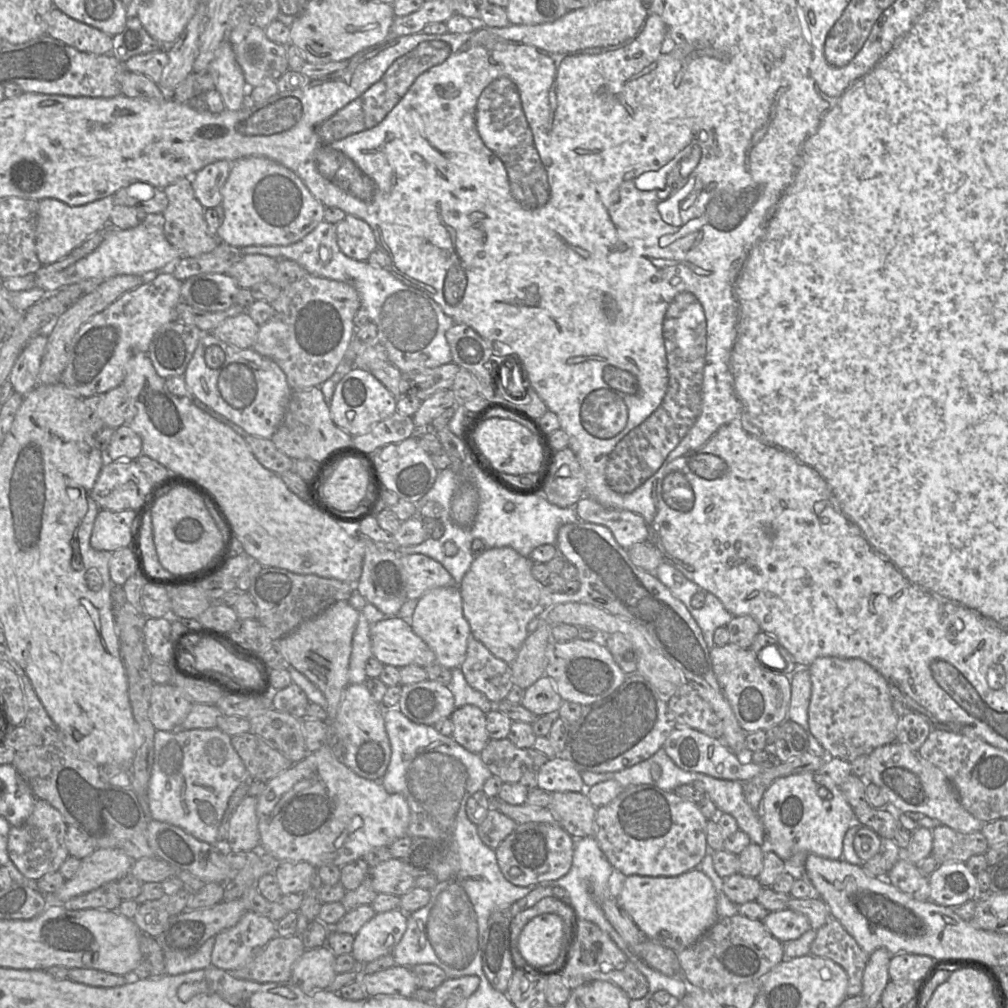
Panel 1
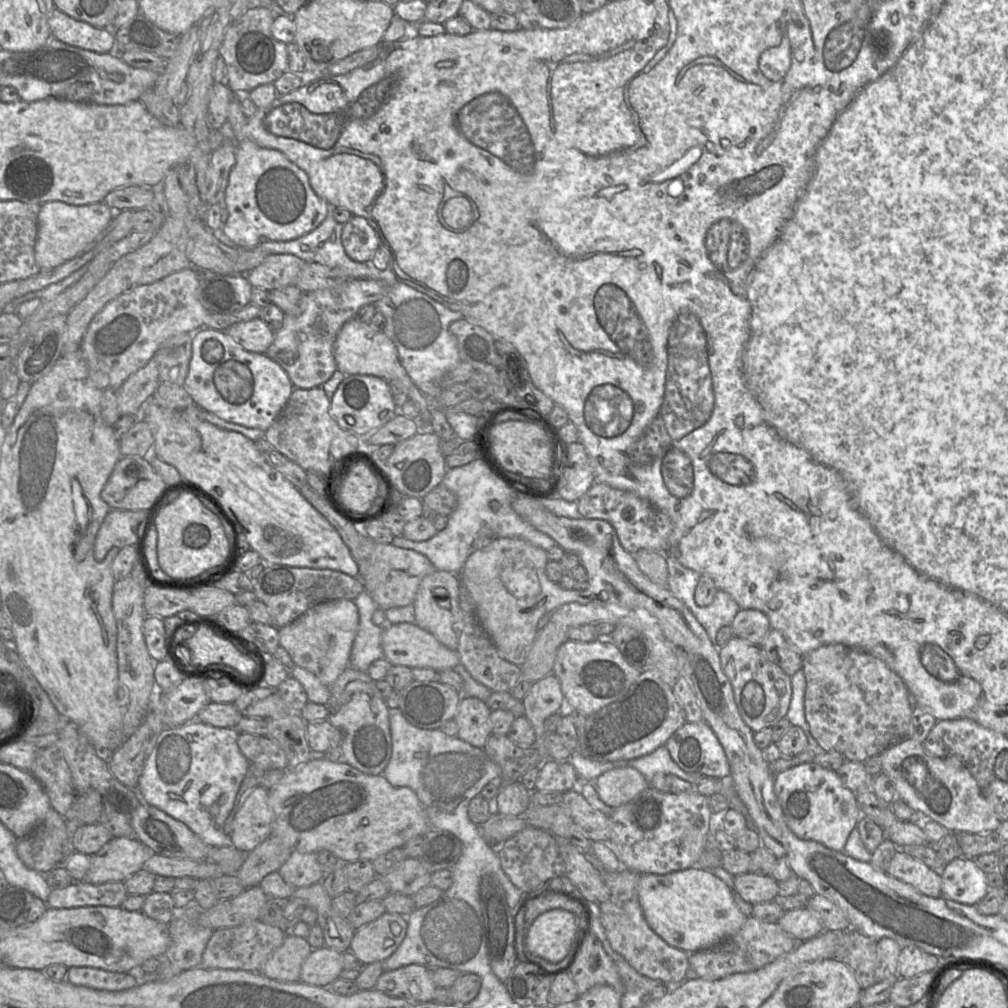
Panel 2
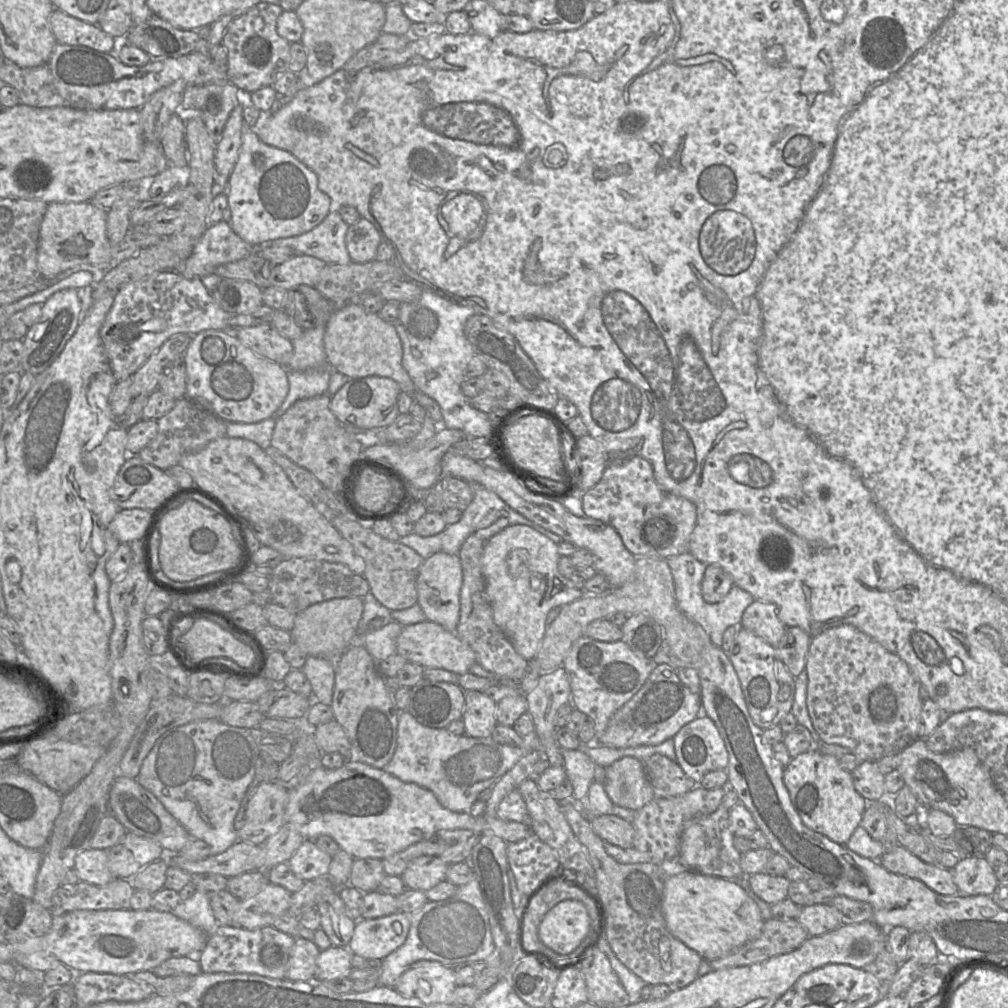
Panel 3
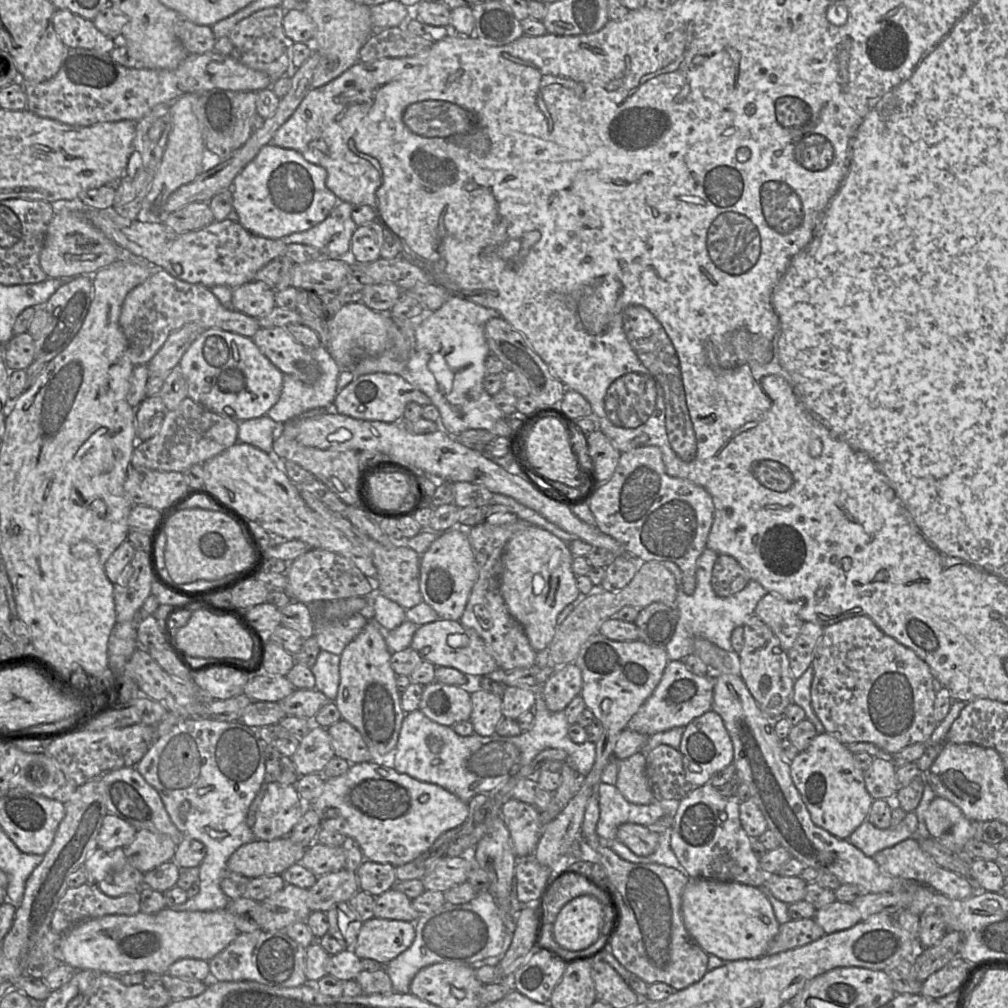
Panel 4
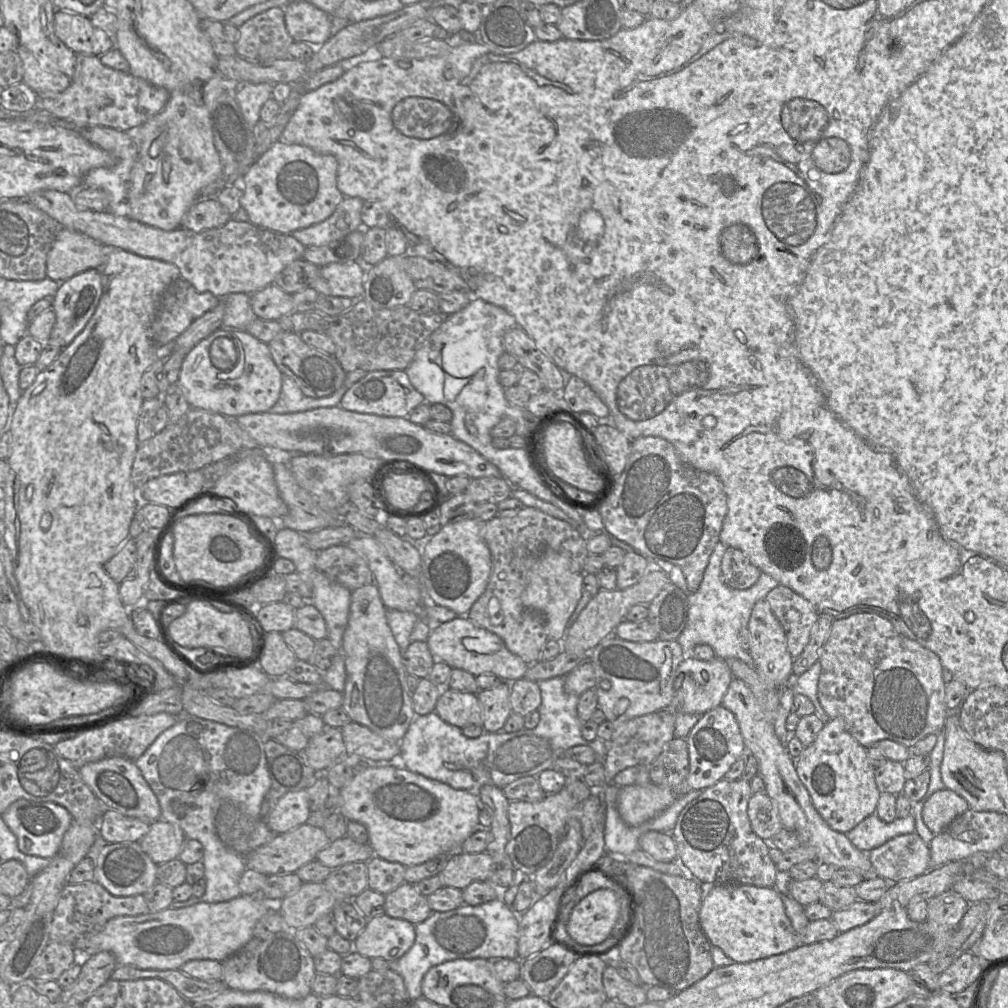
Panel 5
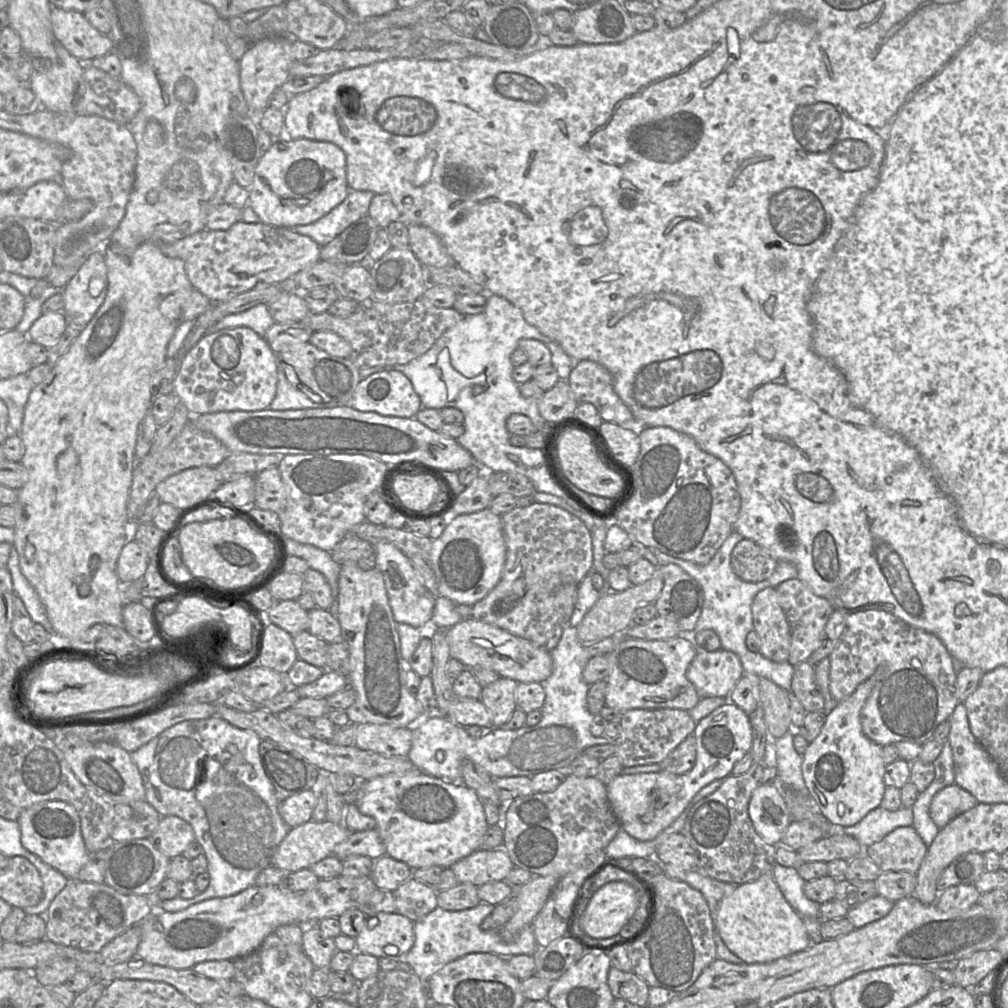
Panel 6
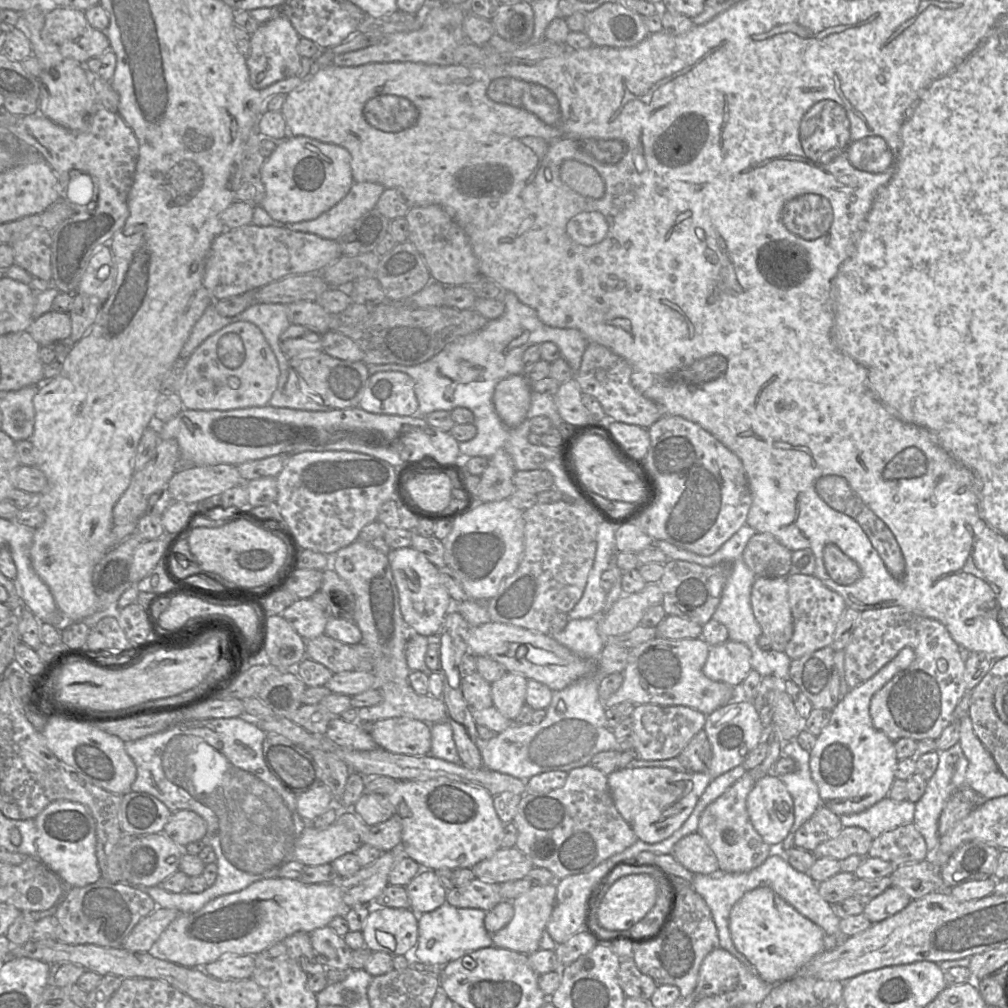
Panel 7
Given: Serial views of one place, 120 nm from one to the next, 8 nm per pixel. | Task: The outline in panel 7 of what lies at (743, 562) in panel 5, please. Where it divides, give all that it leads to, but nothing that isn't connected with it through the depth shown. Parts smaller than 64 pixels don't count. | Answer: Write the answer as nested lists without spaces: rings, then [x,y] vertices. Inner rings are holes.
[[[756,532],[743,551],[743,560],[756,577],[787,577],[791,557],[792,551],[772,534],[764,532]]]

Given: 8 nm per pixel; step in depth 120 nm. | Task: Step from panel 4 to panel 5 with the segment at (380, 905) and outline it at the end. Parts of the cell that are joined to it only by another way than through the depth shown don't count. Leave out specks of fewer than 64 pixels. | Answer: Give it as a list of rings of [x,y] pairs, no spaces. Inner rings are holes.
[[[404,882],[385,896],[385,914],[416,925],[425,921],[432,910],[427,897],[419,893],[414,884]]]

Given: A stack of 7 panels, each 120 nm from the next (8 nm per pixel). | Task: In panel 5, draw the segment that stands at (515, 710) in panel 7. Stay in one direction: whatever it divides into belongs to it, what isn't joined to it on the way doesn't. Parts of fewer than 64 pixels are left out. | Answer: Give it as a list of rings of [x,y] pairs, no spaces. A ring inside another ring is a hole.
[[[502,681],[498,686],[479,690],[477,697],[483,708],[483,730],[485,733],[503,731],[507,718],[512,713],[510,705],[510,683]]]

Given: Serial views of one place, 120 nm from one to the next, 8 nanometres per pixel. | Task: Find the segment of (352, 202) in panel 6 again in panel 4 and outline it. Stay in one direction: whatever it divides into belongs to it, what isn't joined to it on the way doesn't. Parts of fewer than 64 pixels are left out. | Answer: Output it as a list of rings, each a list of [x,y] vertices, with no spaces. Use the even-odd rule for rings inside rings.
[[[339,201],[325,220],[309,230],[281,238],[286,244],[305,244],[323,252],[329,259],[350,258],[351,238],[357,225],[351,217],[352,205]]]

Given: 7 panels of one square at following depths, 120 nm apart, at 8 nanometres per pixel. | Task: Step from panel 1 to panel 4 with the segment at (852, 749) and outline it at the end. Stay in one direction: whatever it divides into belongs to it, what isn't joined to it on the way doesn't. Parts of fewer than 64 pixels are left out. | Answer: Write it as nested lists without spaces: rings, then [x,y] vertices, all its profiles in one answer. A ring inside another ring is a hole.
[[[855,616],[824,627],[812,660],[811,705],[825,732],[841,743],[869,742],[893,755],[915,743],[928,743],[938,726],[934,715],[935,679],[928,664],[888,636],[868,616]]]

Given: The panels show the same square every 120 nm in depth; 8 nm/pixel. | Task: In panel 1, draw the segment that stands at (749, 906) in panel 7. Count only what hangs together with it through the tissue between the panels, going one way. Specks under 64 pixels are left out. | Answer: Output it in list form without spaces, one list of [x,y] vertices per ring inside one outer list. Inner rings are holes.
[[[696,869],[672,877],[627,876],[617,901],[647,938],[677,953],[720,919],[713,883],[703,871]]]

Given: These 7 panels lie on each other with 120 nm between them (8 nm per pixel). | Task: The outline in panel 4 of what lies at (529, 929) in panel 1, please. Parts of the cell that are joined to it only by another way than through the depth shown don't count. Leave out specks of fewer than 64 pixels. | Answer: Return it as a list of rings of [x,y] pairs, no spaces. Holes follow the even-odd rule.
[[[583,895],[568,902],[554,922],[555,946],[567,959],[595,950],[601,931],[602,906],[594,896]]]

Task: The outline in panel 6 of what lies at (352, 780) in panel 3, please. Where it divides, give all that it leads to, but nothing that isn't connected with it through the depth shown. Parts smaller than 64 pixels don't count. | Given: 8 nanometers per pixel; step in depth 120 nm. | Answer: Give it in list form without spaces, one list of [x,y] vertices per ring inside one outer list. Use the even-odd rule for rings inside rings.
[[[424,772],[389,774],[360,781],[359,811],[374,818],[377,831],[385,845],[386,855],[406,863],[413,870],[440,866],[450,868],[454,863],[480,849],[489,826],[483,800],[461,782],[450,782]]]

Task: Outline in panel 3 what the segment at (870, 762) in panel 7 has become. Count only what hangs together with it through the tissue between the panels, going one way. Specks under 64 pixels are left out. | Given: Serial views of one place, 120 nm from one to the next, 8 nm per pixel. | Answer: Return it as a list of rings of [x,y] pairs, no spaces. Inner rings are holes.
[[[814,747],[791,759],[790,763],[784,768],[783,782],[789,792],[792,805],[802,822],[810,829],[841,845],[847,843],[855,829],[860,825],[864,811],[869,804],[856,791],[851,772],[840,767],[838,758],[833,755],[822,754]]]

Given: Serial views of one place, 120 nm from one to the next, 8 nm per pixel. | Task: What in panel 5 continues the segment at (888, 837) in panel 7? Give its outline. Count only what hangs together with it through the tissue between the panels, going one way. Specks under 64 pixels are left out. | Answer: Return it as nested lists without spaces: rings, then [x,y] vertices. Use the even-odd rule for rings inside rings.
[[[914,831],[898,835],[867,852],[878,876],[900,882],[930,870],[930,849]]]

